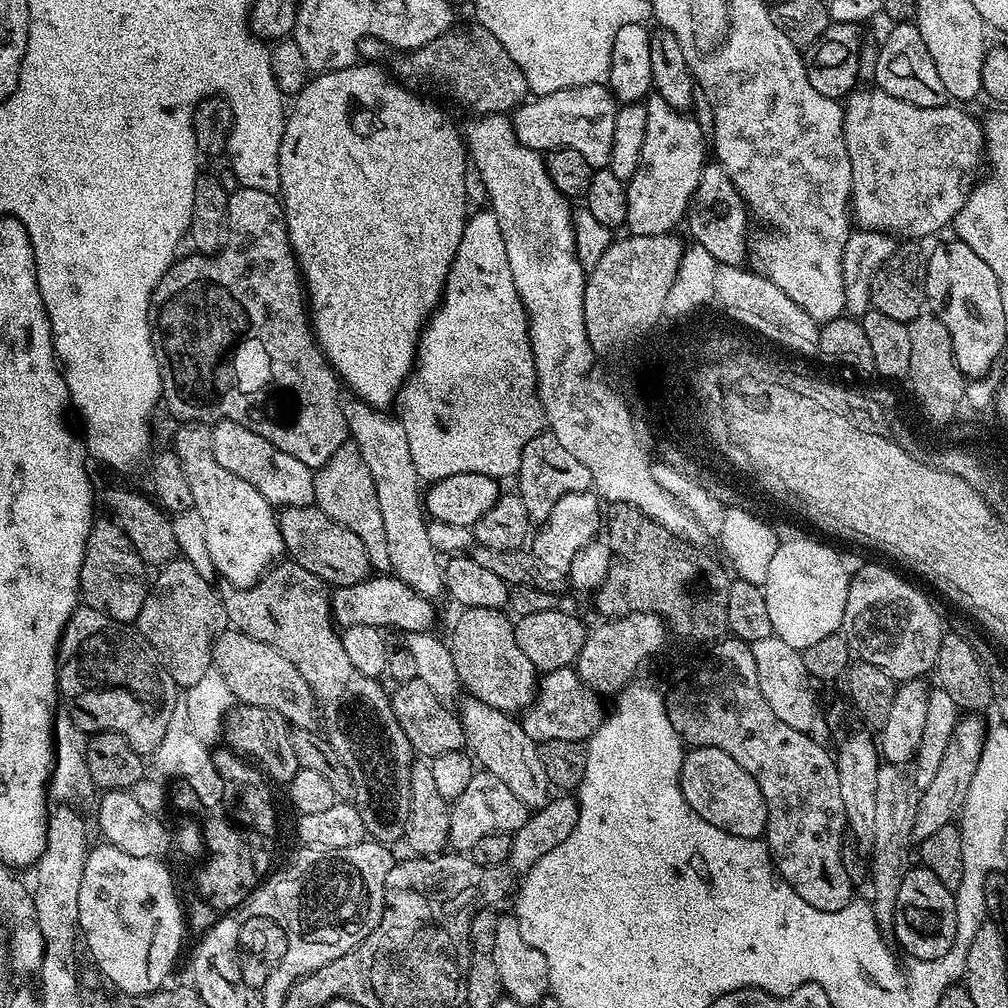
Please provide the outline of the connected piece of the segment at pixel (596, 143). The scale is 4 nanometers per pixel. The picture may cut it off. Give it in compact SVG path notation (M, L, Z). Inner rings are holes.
M583 84L557 92L540 94L536 101L515 109L510 121L516 136L526 147L537 150L573 148L586 158L594 170L609 167L612 162L614 128L618 101L604 84Z

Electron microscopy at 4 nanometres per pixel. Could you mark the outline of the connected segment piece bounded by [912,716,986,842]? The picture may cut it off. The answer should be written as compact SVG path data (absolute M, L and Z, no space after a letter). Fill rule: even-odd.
M964 716L951 729L944 744L944 756L936 771L936 777L923 789L924 792L916 800L916 817L912 827L912 840L919 842L940 830L942 826L953 823L964 806L966 790L970 790L970 778L974 778L974 770L978 770L980 755L984 749L986 724L976 716Z

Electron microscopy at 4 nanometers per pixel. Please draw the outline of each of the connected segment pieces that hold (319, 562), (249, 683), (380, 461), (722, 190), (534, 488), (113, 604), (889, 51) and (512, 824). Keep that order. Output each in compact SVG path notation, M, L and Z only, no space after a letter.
M315 506L306 508L285 508L279 513L280 533L284 549L295 564L310 570L318 579L329 586L360 584L373 575L374 569L362 546L362 538L354 530L346 530L334 518Z
M235 630L227 631L221 631L212 641L212 668L222 674L229 693L248 704L244 706L251 706L256 710L269 708L270 711L285 716L297 729L311 729L311 724L318 720L316 695L310 690L302 674L298 674L294 662L290 662L290 658L286 658L266 642Z
M352 398L349 401L344 404L344 423L350 433L351 443L356 445L362 454L362 462L366 462L370 470L370 478L374 478L374 490L382 510L382 526L386 526L388 556L392 559L391 571L421 593L443 593L442 564L436 561L438 551L430 542L427 525L422 522L422 488L420 492L416 485L416 467L403 423L397 417L395 420L387 416L387 411L371 408L363 400Z
M712 162L700 175L696 195L686 213L686 225L692 230L695 243L708 251L717 262L736 262L744 252L744 235L748 232L746 200L735 179L725 172L723 164Z
M551 434L535 436L524 444L519 480L518 495L522 498L522 506L526 506L529 521L532 522L548 520L554 506L558 506L558 498L566 498L566 494L589 491L594 484L590 470L574 458L573 454L570 454Z
M97 519L88 535L88 545L84 548L84 564L80 567L79 595L88 599L85 600L87 607L96 608L119 624L128 626L140 617L146 595L146 565L128 541L126 533L111 519L108 520Z
M912 22L896 24L890 38L879 47L874 80L879 91L890 94L902 102L910 102L919 108L942 108L950 100L934 58L930 56L917 25Z
M477 771L470 778L470 786L462 790L459 798L450 804L450 844L457 853L467 853L474 842L482 836L488 836L492 832L511 834L519 830L528 821L529 809L525 808L510 786L498 778L494 778L488 772Z

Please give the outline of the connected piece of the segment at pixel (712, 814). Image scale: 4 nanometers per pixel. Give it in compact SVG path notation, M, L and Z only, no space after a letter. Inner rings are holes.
M715 750L689 751L680 767L680 789L688 805L703 820L710 822L710 826L718 826L718 830L722 830L726 834L734 834L738 838L746 838L747 840L759 840L763 837L764 818L766 815L764 799L757 789L754 778L750 778L746 774L746 770L742 770L738 766L738 762L734 762L730 758L730 754Z

